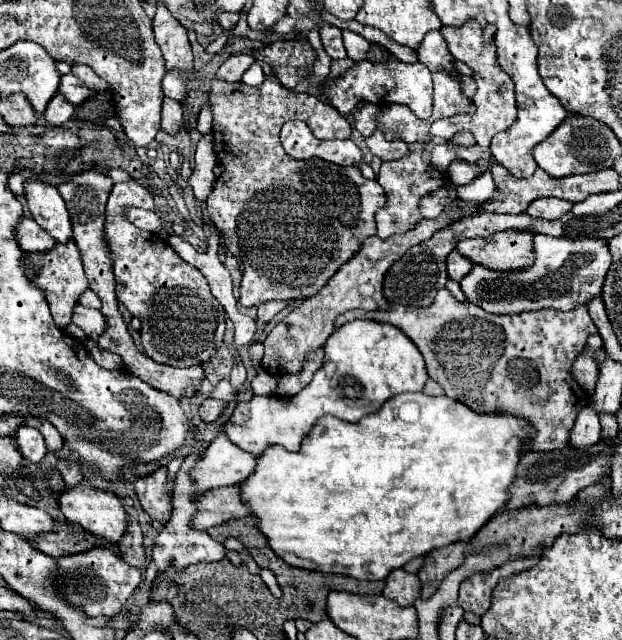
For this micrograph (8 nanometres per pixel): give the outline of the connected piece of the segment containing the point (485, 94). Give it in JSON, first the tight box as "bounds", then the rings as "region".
{"bounds":[429,19,517,171],"region":[[[469,19],[463,27],[441,27],[441,35],[445,37],[453,59],[463,61],[473,71],[473,81],[477,83],[473,105],[475,105],[477,111],[471,113],[471,115],[453,115],[449,119],[439,119],[439,121],[431,123],[431,131],[429,133],[435,135],[435,137],[449,139],[457,131],[463,131],[463,129],[471,131],[473,137],[475,137],[476,144],[487,153],[477,163],[479,169],[485,171],[485,169],[489,169],[491,159],[493,159],[489,152],[491,137],[497,131],[503,131],[503,129],[511,127],[511,123],[517,119],[515,85],[513,85],[513,79],[501,69],[501,65],[497,65],[497,47],[493,45],[493,37],[489,41],[483,39],[485,33],[483,33],[483,27],[477,25],[477,19]]]}

